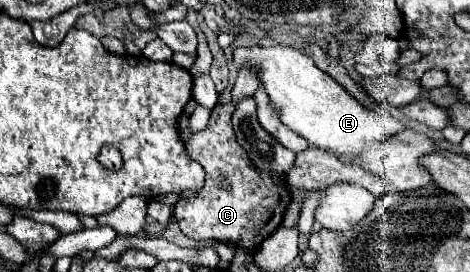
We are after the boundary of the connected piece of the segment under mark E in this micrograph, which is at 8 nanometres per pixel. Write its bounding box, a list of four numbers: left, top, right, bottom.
[233,48,405,156]

